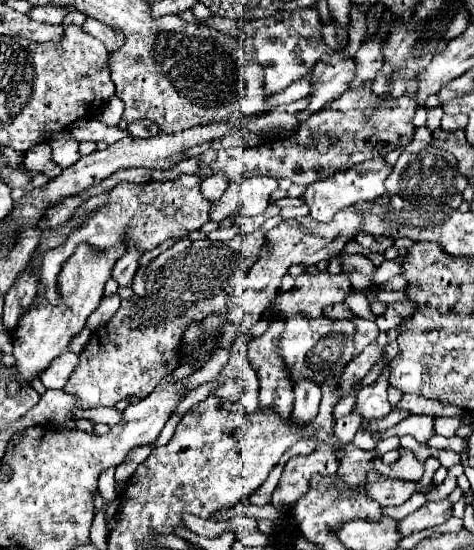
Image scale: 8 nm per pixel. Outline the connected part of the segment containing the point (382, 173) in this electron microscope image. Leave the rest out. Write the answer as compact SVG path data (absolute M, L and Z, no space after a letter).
M375 154L373 158L369 158L369 160L361 162L361 164L355 164L355 166L343 168L343 170L339 168L329 178L313 182L303 192L303 200L309 206L309 216L313 220L317 220L317 222L327 222L339 210L343 210L347 206L353 206L357 202L373 202L373 200L381 198L387 192L387 190L383 190L383 182L389 176L389 172L391 172L391 168L383 162L383 158L379 154Z

